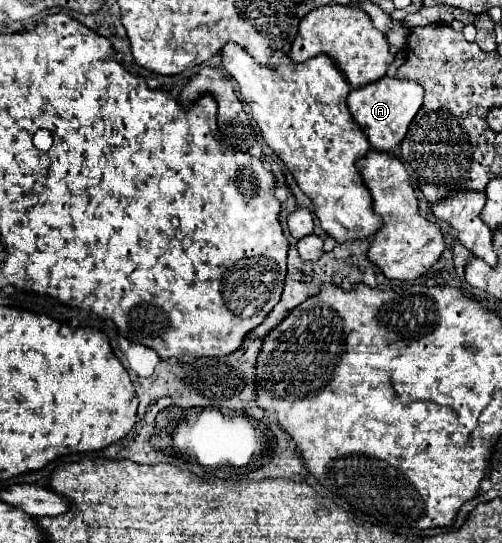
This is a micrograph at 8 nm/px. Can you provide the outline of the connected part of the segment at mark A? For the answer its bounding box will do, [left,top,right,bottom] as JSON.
[347,77,423,151]

